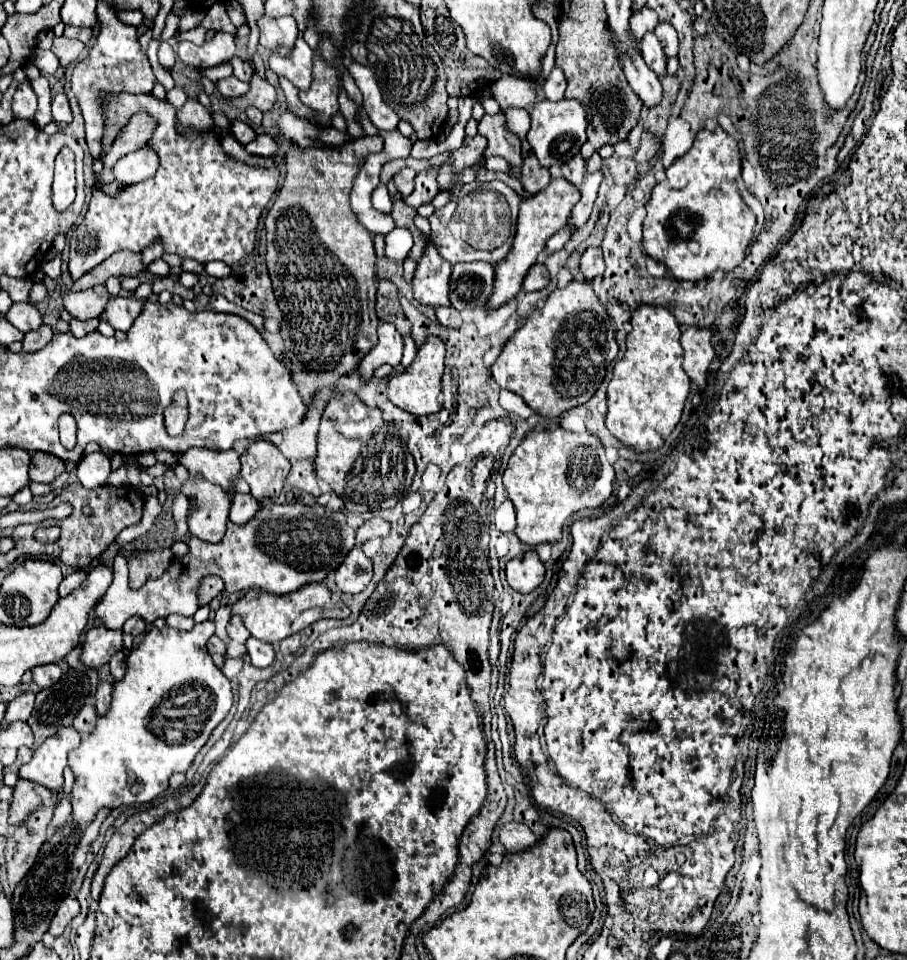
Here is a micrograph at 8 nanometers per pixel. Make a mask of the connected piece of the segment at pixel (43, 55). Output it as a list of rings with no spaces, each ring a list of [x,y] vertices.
[[[40,48],[32,54],[30,62],[36,64],[40,68],[40,72],[44,72],[44,74],[54,74],[58,70],[58,66],[60,66],[58,58],[54,56],[52,50],[40,50]]]

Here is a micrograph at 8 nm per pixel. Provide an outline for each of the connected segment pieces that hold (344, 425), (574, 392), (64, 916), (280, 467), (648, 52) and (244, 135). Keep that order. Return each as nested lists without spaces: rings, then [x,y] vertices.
[[[350,390],[334,394],[322,414],[320,432],[318,432],[318,454],[314,464],[316,464],[316,476],[324,480],[342,498],[344,510],[354,514],[382,512],[396,508],[410,492],[412,478],[416,472],[414,458],[406,448],[406,442],[398,436],[398,430],[394,430],[394,426],[382,418],[382,412],[378,408],[368,408]]]
[[[574,280],[566,288],[556,288],[546,304],[532,312],[526,324],[506,342],[502,354],[492,364],[492,378],[500,388],[516,392],[542,416],[558,416],[562,410],[584,404],[604,380],[606,366],[616,358],[618,344],[612,320],[602,318],[600,300],[590,280]]]
[[[68,896],[62,900],[62,904],[58,906],[54,918],[52,918],[52,924],[50,924],[50,934],[52,936],[60,936],[64,932],[64,928],[70,924],[70,920],[80,912],[80,904],[76,898]]]
[[[254,440],[240,456],[240,476],[250,484],[250,494],[262,502],[264,498],[276,498],[290,472],[290,462],[268,440]]]
[[[648,32],[642,42],[640,42],[640,52],[642,52],[642,58],[644,62],[658,74],[658,76],[664,76],[666,74],[666,54],[662,52],[662,46],[660,42],[656,40],[654,32]]]
[[[234,120],[232,126],[230,126],[230,130],[232,130],[232,134],[236,136],[236,140],[242,142],[242,144],[248,144],[248,142],[252,142],[252,140],[256,138],[254,128],[252,128],[250,124],[242,122],[242,120]]]

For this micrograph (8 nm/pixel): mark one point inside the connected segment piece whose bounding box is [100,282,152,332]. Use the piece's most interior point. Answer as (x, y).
(120, 313)

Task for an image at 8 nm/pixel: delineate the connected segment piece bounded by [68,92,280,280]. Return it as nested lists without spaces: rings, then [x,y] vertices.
[[[104,94],[104,138],[102,150],[110,150],[120,130],[128,124],[128,112],[148,112],[156,120],[154,136],[148,140],[146,148],[158,154],[160,166],[152,178],[146,182],[124,186],[118,194],[110,196],[100,188],[92,188],[92,198],[84,222],[70,234],[70,274],[72,280],[78,280],[82,274],[96,268],[100,262],[110,258],[118,250],[142,252],[154,240],[160,240],[164,252],[178,254],[182,258],[192,258],[202,264],[220,260],[228,266],[236,266],[246,260],[256,246],[256,228],[258,218],[272,194],[278,188],[280,172],[278,168],[254,168],[244,162],[228,156],[220,146],[220,136],[214,130],[180,130],[176,126],[176,108],[168,100],[160,100],[154,94],[130,96],[130,94]]]

